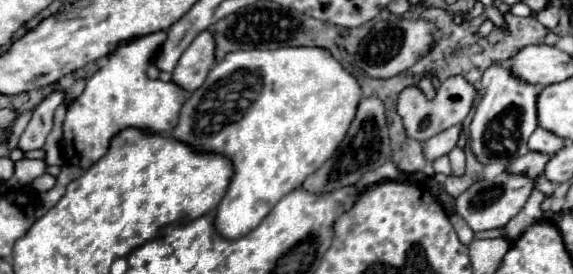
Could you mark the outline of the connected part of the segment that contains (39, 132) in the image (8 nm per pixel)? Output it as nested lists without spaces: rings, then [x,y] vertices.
[[[52,92],[52,96],[48,96],[32,114],[24,134],[20,136],[20,142],[18,142],[18,148],[22,148],[24,152],[28,150],[36,150],[36,148],[42,148],[44,146],[44,140],[48,136],[48,132],[52,130],[52,116],[54,116],[54,110],[56,106],[64,100],[64,94],[62,92]]]

